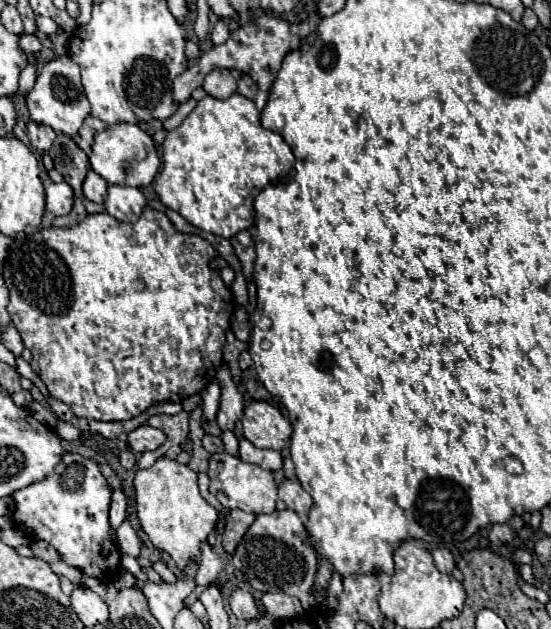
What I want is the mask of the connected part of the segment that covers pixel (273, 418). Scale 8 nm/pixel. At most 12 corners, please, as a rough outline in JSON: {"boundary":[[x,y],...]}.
{"boundary":[[267,402],[244,410],[243,436],[257,448],[283,450],[293,428]]}

